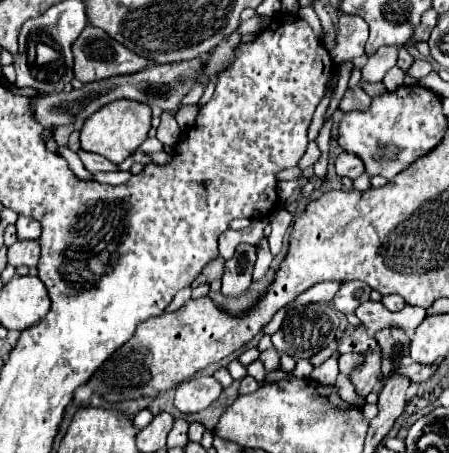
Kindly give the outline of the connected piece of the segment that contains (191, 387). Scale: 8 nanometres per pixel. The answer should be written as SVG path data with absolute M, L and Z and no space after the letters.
M197 376L187 382L181 382L175 390L175 408L179 412L201 412L211 406L223 386L213 376Z

